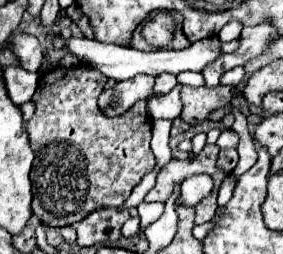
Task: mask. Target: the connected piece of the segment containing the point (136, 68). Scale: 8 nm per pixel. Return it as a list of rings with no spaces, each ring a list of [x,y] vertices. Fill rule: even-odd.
[[[57,36],[53,40],[53,46],[57,50],[67,48],[67,52],[77,56],[79,62],[87,62],[89,66],[97,68],[101,74],[105,74],[107,78],[113,78],[113,80],[129,80],[137,74],[159,76],[163,72],[169,72],[169,74],[179,74],[179,72],[185,72],[185,70],[201,72],[205,68],[205,64],[209,64],[217,56],[221,56],[221,52],[219,52],[221,42],[219,42],[217,36],[211,36],[209,40],[195,42],[185,50],[155,50],[155,52],[141,52],[141,50],[133,50],[133,48],[117,46],[117,44],[103,44],[103,42],[97,42],[97,40],[89,40],[85,36],[83,38],[69,38],[69,40],[63,40],[61,36]]]

